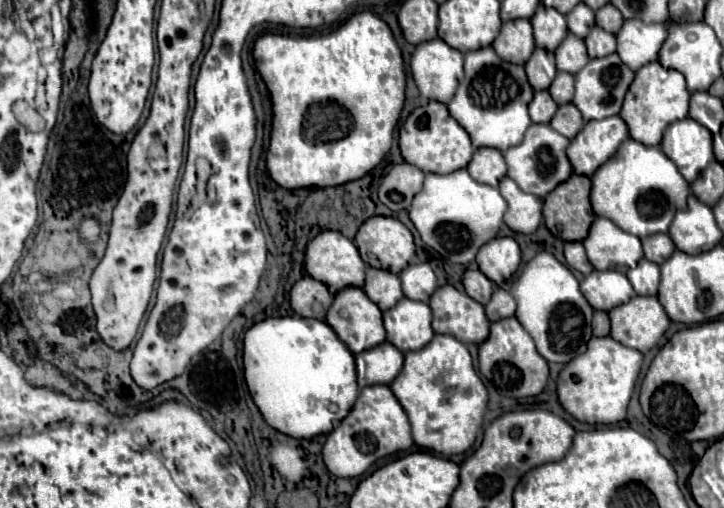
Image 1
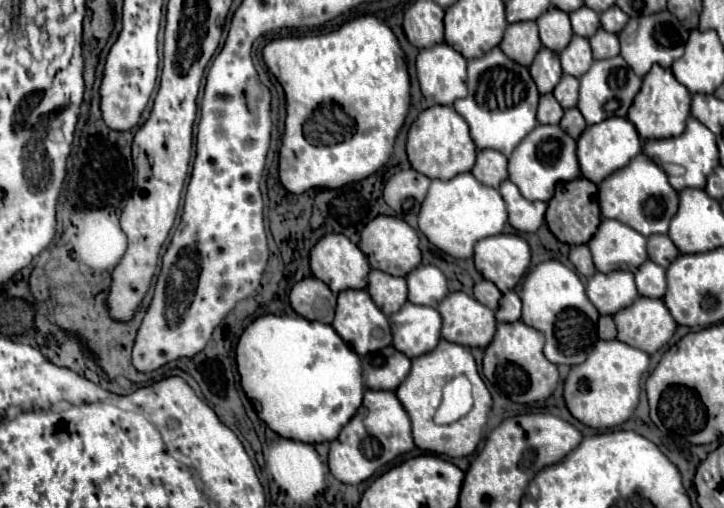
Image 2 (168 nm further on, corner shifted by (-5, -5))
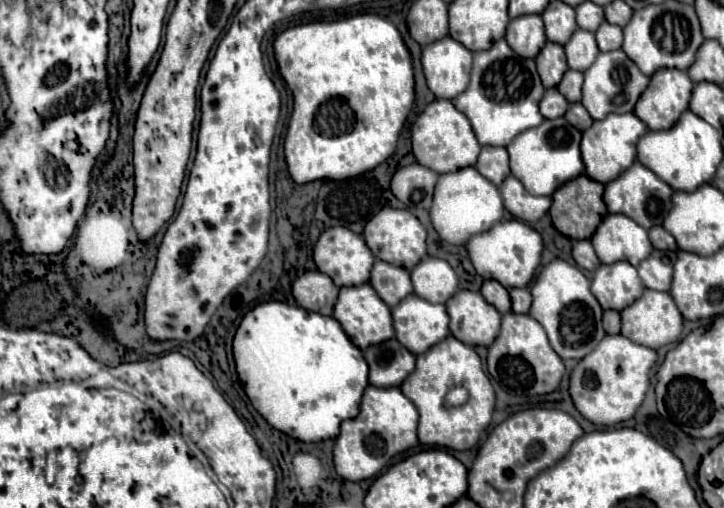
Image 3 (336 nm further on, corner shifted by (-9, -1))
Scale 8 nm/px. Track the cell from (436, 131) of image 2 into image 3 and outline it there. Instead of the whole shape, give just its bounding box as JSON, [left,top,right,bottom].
[411,99,481,173]

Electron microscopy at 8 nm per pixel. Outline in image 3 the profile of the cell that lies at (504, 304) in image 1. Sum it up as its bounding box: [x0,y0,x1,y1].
[511,289,531,313]

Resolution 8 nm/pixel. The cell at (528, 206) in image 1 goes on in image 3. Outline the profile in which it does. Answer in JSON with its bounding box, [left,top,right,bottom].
[499,175,551,223]

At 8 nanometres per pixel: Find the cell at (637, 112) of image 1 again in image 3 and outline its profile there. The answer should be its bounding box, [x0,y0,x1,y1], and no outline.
[635,69,693,131]

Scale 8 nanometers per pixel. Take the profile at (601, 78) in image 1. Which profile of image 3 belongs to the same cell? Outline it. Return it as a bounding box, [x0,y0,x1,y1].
[583,51,649,119]

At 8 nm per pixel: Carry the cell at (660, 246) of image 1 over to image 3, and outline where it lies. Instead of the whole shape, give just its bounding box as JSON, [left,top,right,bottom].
[649,225,677,251]

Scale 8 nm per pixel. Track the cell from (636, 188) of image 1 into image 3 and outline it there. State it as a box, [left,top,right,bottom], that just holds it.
[605,161,673,229]

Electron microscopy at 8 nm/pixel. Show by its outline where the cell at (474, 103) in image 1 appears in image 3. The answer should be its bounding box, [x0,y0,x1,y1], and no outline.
[453,39,545,147]

